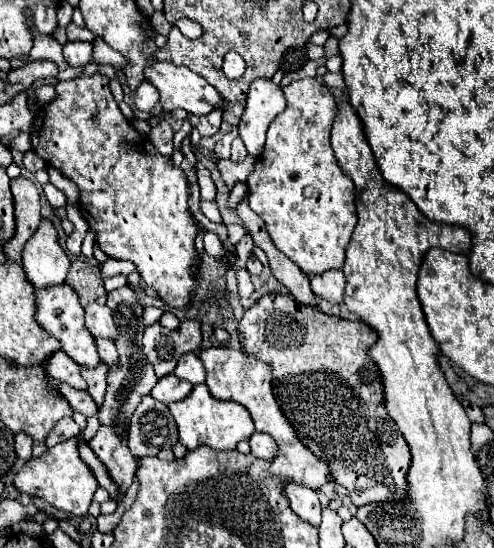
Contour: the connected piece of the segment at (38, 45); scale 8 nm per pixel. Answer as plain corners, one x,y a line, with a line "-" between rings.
32,28
32,33
34,34
34,46
30,50
30,60
50,60
60,70
64,70
68,64
62,56
62,46
52,36
40,34
36,28

